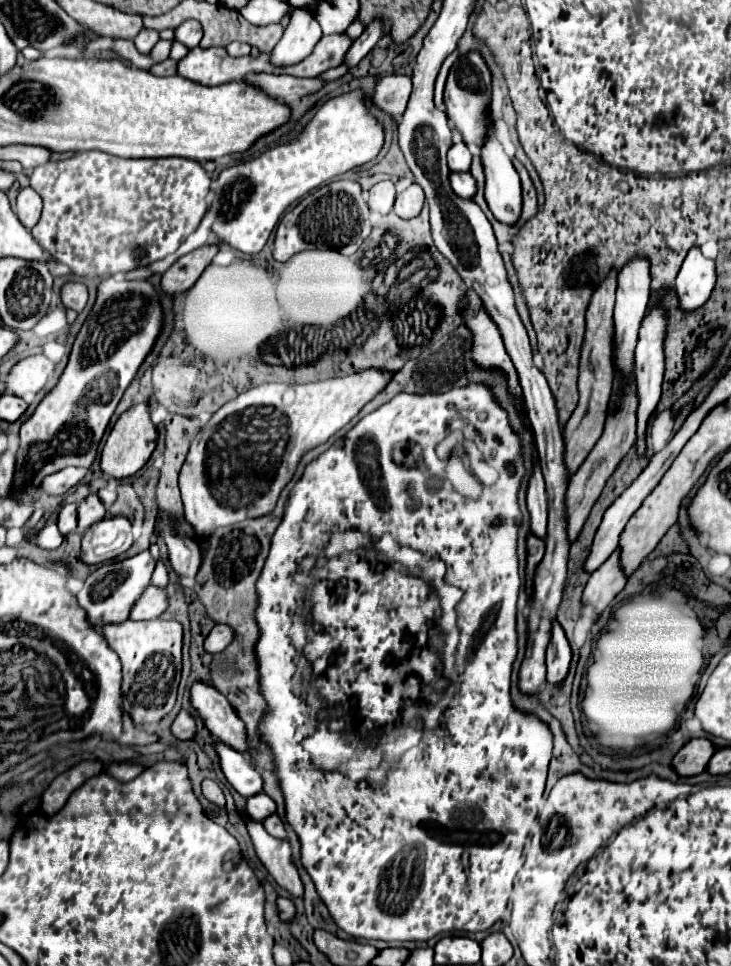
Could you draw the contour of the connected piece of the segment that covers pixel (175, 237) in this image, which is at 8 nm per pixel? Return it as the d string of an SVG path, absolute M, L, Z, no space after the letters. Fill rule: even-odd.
M100 150L80 152L68 160L42 164L30 176L30 188L44 200L42 218L32 228L32 236L54 260L70 266L76 276L114 276L128 272L178 250L208 210L206 194L210 192L210 184L212 178L204 166L188 158L126 160Z

